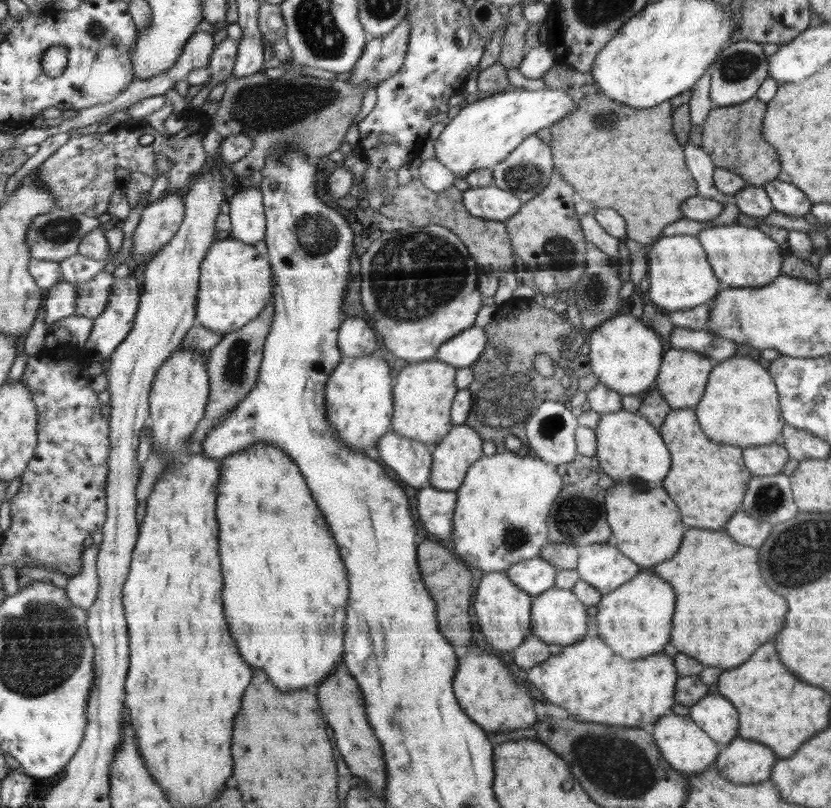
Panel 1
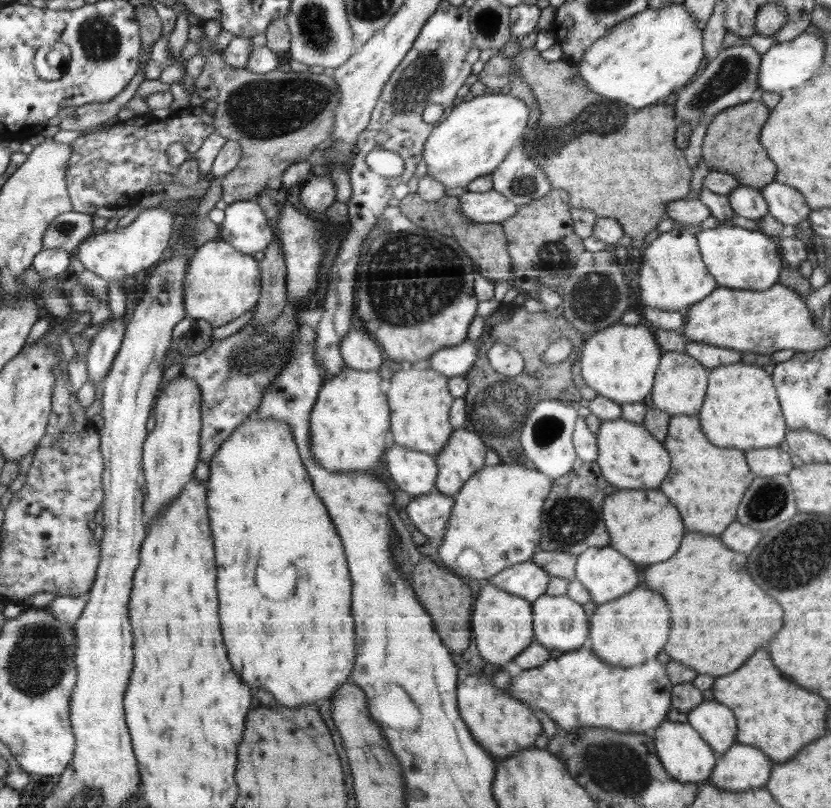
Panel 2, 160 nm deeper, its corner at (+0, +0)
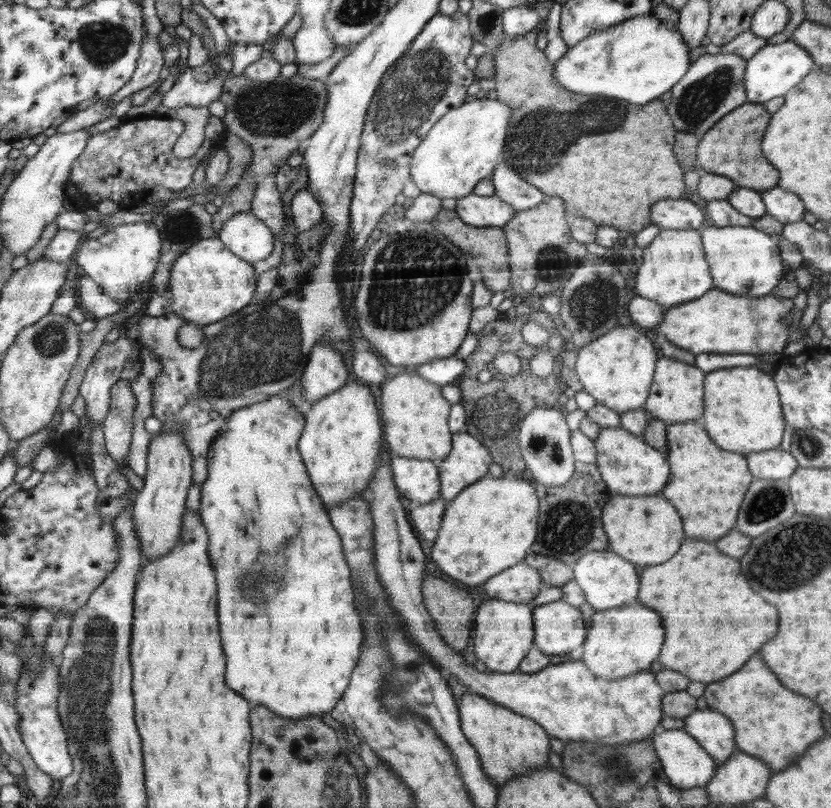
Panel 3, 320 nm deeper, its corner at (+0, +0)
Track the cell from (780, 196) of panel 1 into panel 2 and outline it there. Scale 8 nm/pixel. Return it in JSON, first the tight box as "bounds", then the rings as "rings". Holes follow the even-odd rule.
{"bounds":[761,182,810,229],"rings":[[[772,182],[762,188],[761,194],[768,204],[768,215],[779,220],[786,229],[809,218],[810,208],[798,190],[780,182]]]}

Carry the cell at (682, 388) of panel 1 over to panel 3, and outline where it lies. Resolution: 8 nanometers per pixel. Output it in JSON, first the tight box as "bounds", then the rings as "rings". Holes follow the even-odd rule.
{"bounds":[643,357,705,424],"rings":[[[661,357],[657,360],[653,375],[649,395],[643,406],[649,417],[671,424],[695,421],[702,416],[705,403],[703,391],[705,372],[698,367],[692,368],[683,362]]]}

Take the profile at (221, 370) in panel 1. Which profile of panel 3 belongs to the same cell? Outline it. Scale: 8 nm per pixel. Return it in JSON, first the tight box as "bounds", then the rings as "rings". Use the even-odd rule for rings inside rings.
{"bounds":[251,174,286,238],"rings":[[[275,174],[260,180],[255,190],[254,202],[251,203],[251,212],[273,234],[280,234],[281,238],[286,226],[283,207],[282,194],[276,188]]]}

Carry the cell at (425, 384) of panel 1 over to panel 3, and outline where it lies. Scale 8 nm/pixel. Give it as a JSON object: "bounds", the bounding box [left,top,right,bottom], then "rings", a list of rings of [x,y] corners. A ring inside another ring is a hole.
{"bounds":[380,368,454,462],"rings":[[[414,368],[400,372],[380,387],[385,444],[389,454],[403,458],[416,458],[442,462],[454,448],[454,433],[450,429],[451,402],[443,397],[439,384],[428,382]]]}

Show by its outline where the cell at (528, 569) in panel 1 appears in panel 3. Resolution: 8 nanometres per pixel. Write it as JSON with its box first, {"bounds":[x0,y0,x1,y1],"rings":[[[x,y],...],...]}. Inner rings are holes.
{"bounds":[484,560,544,604],"rings":[[[522,560],[518,565],[495,574],[484,584],[484,590],[490,598],[528,604],[544,586],[539,571]]]}

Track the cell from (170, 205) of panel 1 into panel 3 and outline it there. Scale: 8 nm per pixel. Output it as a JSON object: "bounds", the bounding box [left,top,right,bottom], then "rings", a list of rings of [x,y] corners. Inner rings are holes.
{"bounds":[76,222,162,306],"rings":[[[134,222],[134,224],[122,224],[116,226],[96,239],[82,240],[76,254],[76,262],[83,274],[89,276],[101,286],[106,296],[111,296],[123,306],[131,300],[135,300],[141,292],[143,283],[147,283],[154,274],[160,258],[162,238],[159,230],[152,222]]]}

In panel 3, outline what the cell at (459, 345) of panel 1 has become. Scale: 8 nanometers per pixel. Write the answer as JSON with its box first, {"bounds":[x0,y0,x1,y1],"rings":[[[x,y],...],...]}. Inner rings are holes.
{"bounds":[414,355,466,384],"rings":[[[453,355],[452,358],[436,358],[430,362],[417,365],[414,369],[422,378],[428,382],[445,384],[456,382],[460,378],[462,371],[466,368],[466,363]]]}

